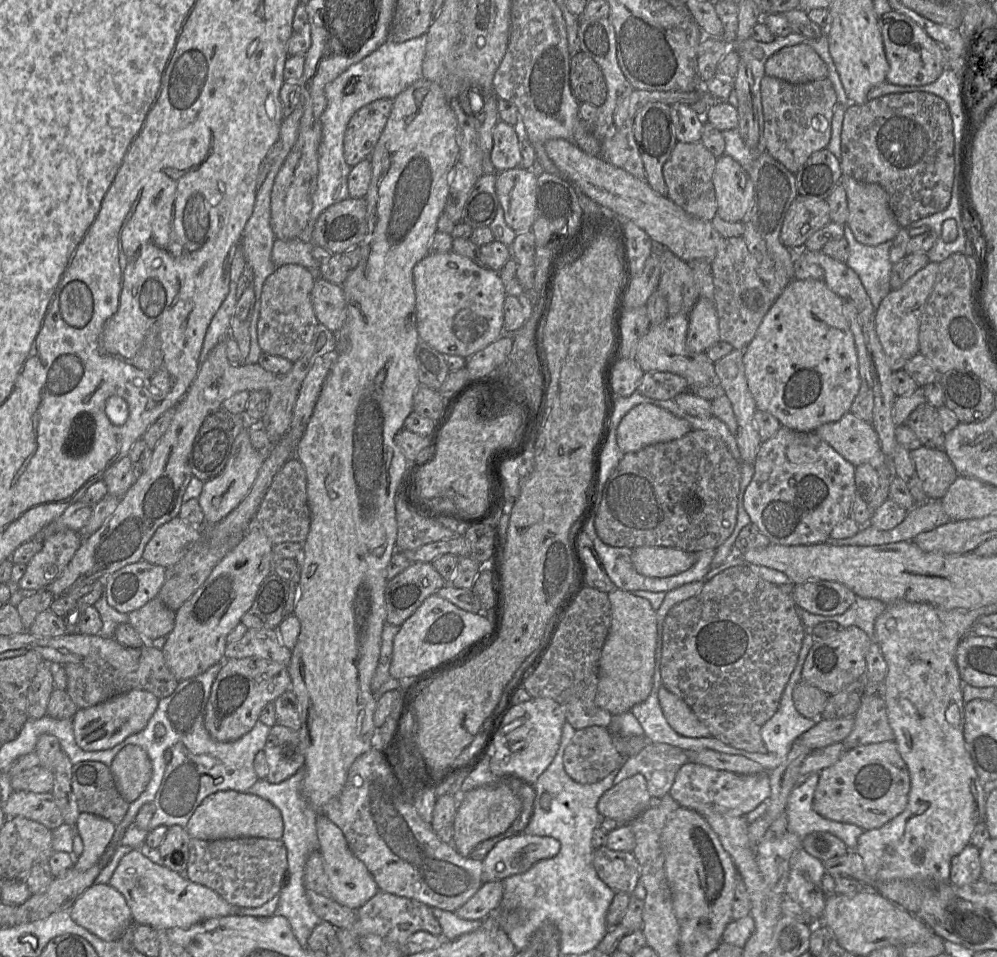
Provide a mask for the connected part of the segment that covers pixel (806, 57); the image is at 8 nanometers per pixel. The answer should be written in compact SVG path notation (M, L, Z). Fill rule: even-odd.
M808 44L786 46L769 57L765 74L789 83L802 84L826 78L828 68Z

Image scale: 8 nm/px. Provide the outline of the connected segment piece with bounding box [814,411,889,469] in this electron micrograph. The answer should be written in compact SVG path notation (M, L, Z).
M851 411L838 421L819 426L814 432L855 467L868 463L877 469L889 463L872 424Z

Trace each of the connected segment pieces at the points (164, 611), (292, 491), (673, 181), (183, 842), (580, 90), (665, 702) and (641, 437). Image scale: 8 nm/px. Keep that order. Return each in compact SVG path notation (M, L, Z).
M159 597L128 615L129 624L147 642L167 637L175 626L176 612L166 606Z
M292 457L273 479L253 520L273 545L294 542L304 543L310 531L310 510L307 499L307 479L303 465Z
M701 141L677 142L662 169L667 186L667 197L690 215L706 221L711 221L717 212L713 185L713 173L717 159Z
M169 827L165 839L158 847L164 866L178 873L187 869L190 838L186 827Z
M578 51L570 58L569 80L579 102L599 107L607 96L607 87L599 65L586 53Z
M663 685L658 691L658 698L665 719L678 734L694 738L712 737L689 705Z
M653 403L631 408L617 428L617 444L626 454L646 446L678 439L692 430L691 425Z

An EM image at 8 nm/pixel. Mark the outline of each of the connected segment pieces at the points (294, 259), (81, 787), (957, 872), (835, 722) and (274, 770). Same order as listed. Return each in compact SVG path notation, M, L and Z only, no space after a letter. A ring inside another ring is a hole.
M296 238L291 240L275 239L271 259L276 267L295 264L312 272L319 272L319 263L312 256L313 243L305 243Z
M94 760L74 764L71 786L80 812L103 817L116 826L123 820L129 803L118 792L106 764Z
M971 843L953 857L949 881L956 886L972 884L981 878L980 850Z
M854 716L838 719L822 719L819 717L817 723L802 733L794 743L800 743L811 750L823 748L828 745L842 742L854 726Z
M275 724L270 729L264 752L268 767L266 780L272 784L288 779L304 767L305 756L296 730Z

